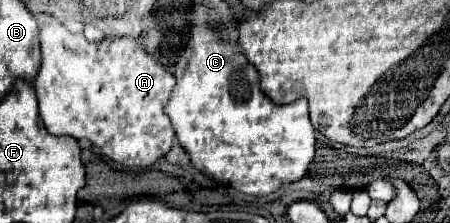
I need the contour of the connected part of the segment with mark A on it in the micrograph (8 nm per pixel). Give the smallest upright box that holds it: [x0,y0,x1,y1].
[34,21,174,167]

